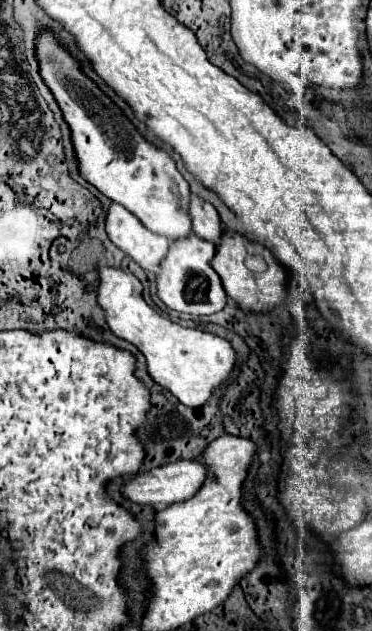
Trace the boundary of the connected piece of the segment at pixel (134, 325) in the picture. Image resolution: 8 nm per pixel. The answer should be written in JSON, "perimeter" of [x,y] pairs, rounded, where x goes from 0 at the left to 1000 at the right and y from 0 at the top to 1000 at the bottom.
{"perimeter":[[[272,423],[266,426],[266,461],[261,480],[282,496],[298,528],[320,537],[358,544],[395,572],[395,591],[406,601],[433,610],[444,620],[470,626],[481,639],[503,645],[540,645],[583,616],[616,601],[616,591],[632,578],[632,556],[616,540],[546,528],[530,521],[487,521],[487,515],[417,496],[379,471],[384,455],[374,442],[320,423]]]}

